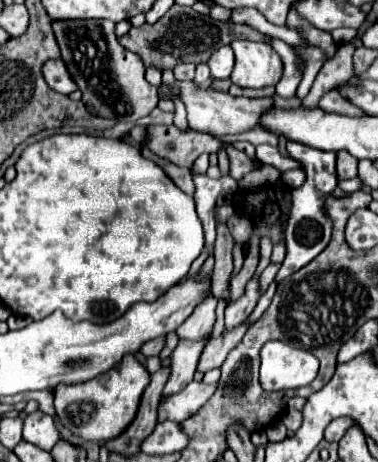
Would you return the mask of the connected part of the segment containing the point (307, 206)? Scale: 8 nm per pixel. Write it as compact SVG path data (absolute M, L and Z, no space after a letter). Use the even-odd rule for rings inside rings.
M289 142L287 144L287 152L291 158L299 160L303 164L303 170L307 174L307 180L301 188L297 188L293 192L293 206L291 206L291 216L289 216L289 224L285 230L285 244L287 244L287 256L275 276L275 282L279 284L281 280L289 278L293 272L297 272L299 268L307 266L317 254L323 252L323 248L327 246L327 242L331 240L331 220L325 214L323 208L323 198L325 194L329 194L335 186L337 186L337 172L335 172L335 152L325 152L325 150L317 150L317 148L309 148L305 144L297 144L297 142Z

